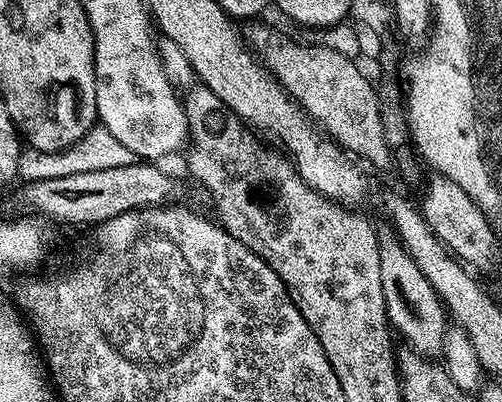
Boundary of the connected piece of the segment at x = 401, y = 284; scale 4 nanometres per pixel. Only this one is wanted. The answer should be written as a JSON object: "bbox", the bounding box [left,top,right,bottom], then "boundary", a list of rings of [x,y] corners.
{"bbox":[377,233,447,356],"boundary":[[[382,233],[377,243],[379,244],[379,276],[383,276],[383,296],[389,325],[398,335],[401,333],[409,341],[410,351],[422,356],[440,355],[447,325],[445,303],[436,294],[427,276],[419,272],[419,264],[415,264],[415,260],[409,255],[396,233],[388,233]]]}

